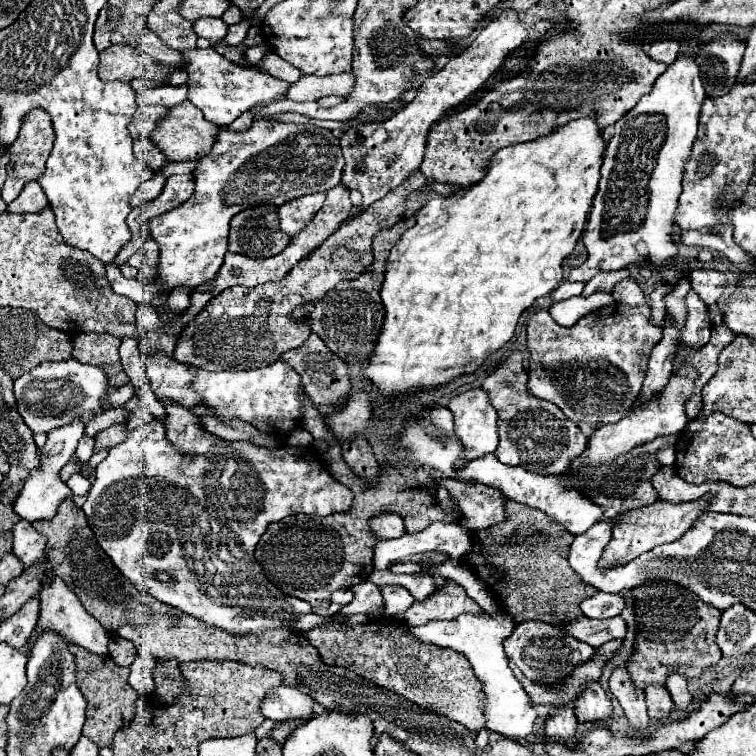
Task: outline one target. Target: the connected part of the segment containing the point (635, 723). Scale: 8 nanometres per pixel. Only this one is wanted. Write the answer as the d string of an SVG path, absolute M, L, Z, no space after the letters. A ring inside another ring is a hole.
M619 668L611 674L609 688L613 696L619 700L621 708L625 710L625 716L629 720L629 726L637 734L649 734L649 716L647 716L647 706L645 706L645 694L637 690L629 678L629 672L625 668Z

